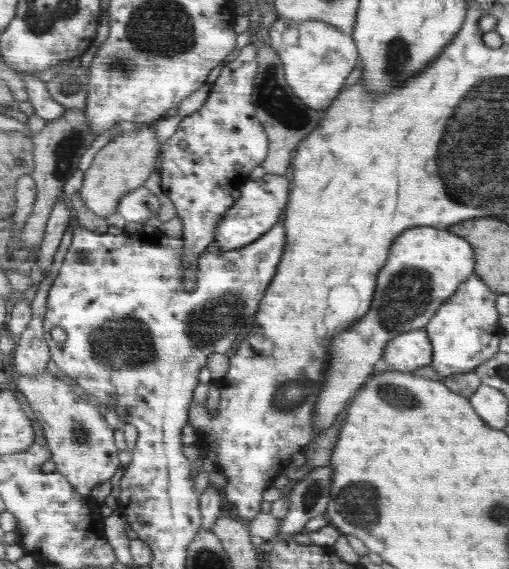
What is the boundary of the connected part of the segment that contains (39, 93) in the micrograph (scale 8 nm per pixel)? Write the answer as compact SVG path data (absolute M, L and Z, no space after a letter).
M21 75L21 79L25 83L25 89L29 95L28 101L34 107L35 116L51 122L61 118L63 113L67 113L67 108L49 95L45 81L35 79L33 75Z

